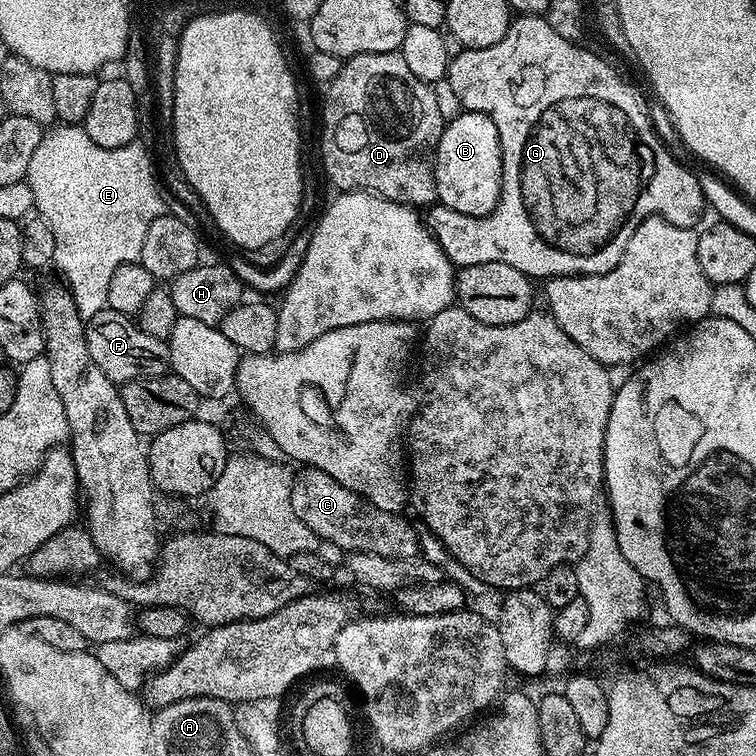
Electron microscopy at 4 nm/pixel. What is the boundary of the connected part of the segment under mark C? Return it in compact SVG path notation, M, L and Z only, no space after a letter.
M307 466L301 467L299 470L301 472L297 471L292 478L290 502L294 506L294 514L298 514L298 518L302 518L302 522L306 522L310 526L310 530L314 530L314 534L321 540L334 542L334 546L343 548L348 554L369 552L370 554L382 554L386 558L410 558L421 551L420 540L416 537L415 530L403 520L405 518L403 515L378 510L378 506L374 506L354 490L342 486L342 482L330 478L330 474L326 474L322 470Z

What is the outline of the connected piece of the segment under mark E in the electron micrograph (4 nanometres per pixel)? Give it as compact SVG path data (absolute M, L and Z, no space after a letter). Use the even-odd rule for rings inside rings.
M61 123L45 131L42 142L38 142L38 148L30 157L26 182L32 191L35 211L48 223L49 230L54 234L54 268L60 271L59 279L66 285L74 306L85 318L108 307L106 290L109 289L114 270L118 270L118 266L123 264L135 264L139 261L142 242L146 242L146 230L150 230L150 222L166 212L165 193L154 171L153 153L149 146L147 148L140 143L133 142L117 148L98 146L90 142L90 134L86 134L83 127Z

